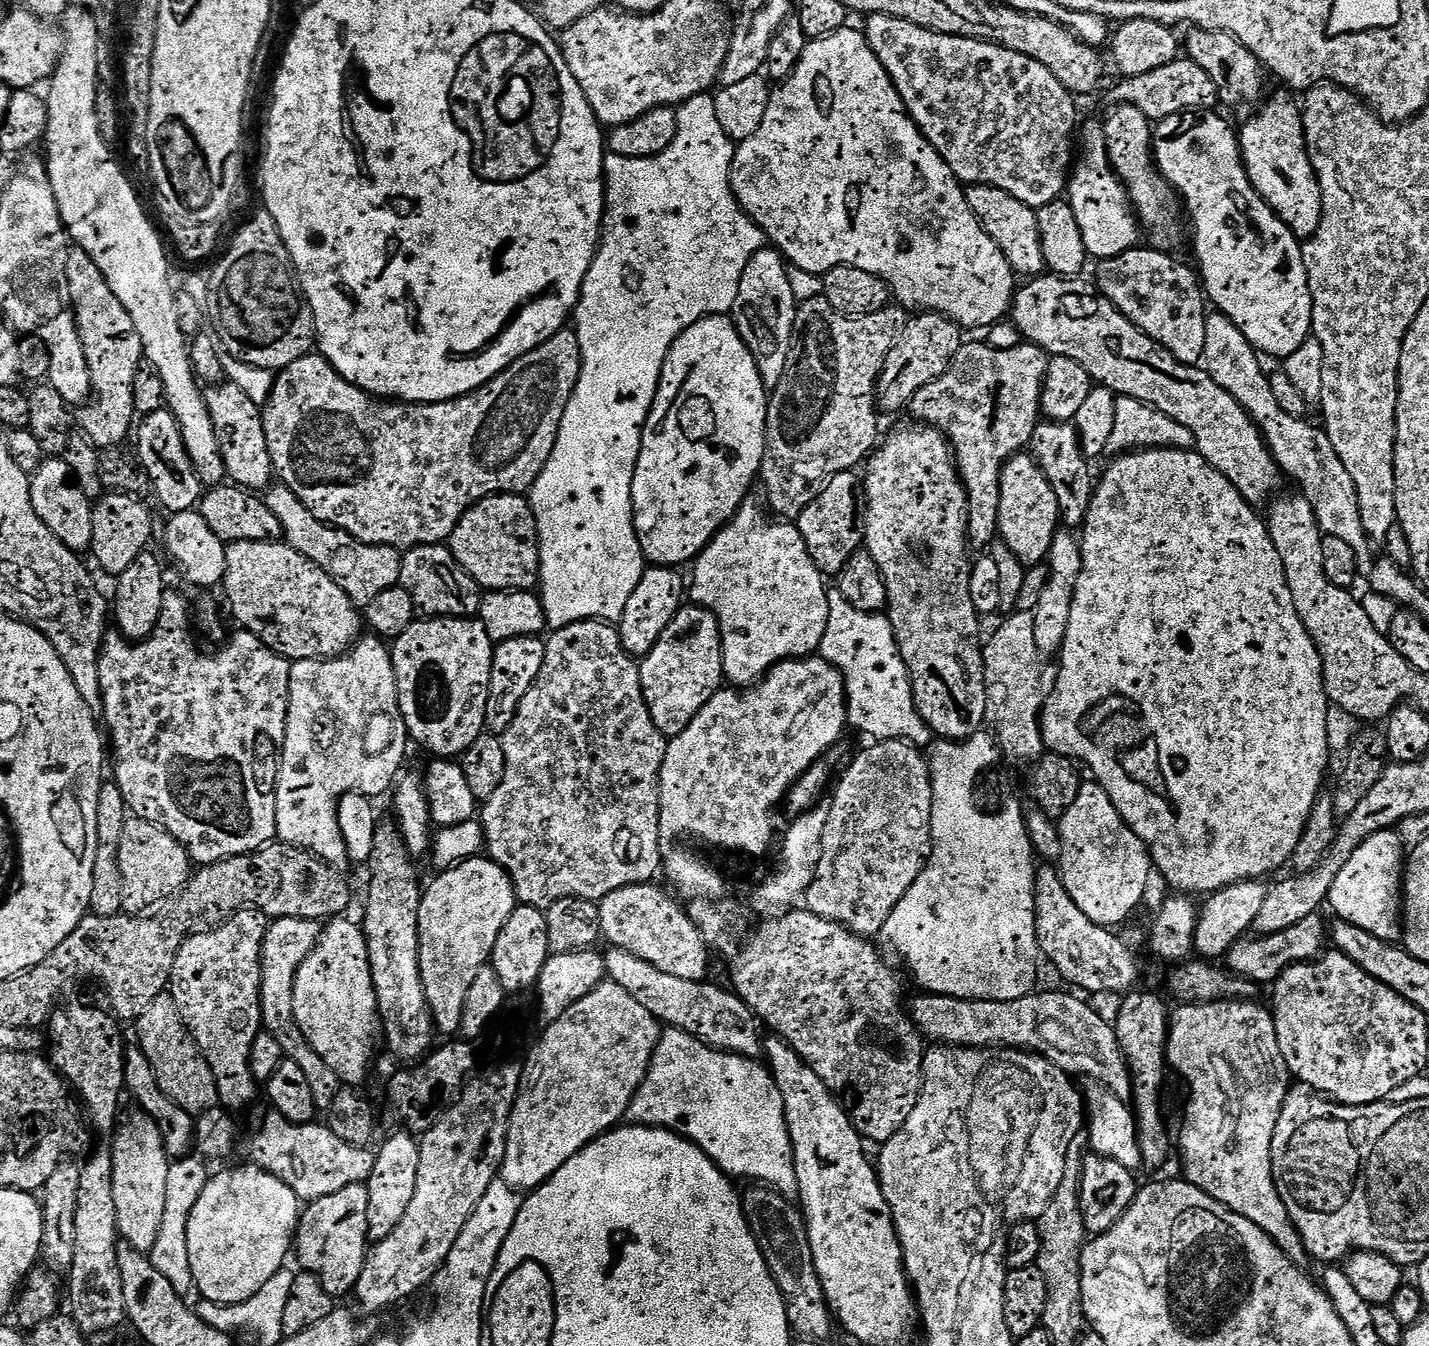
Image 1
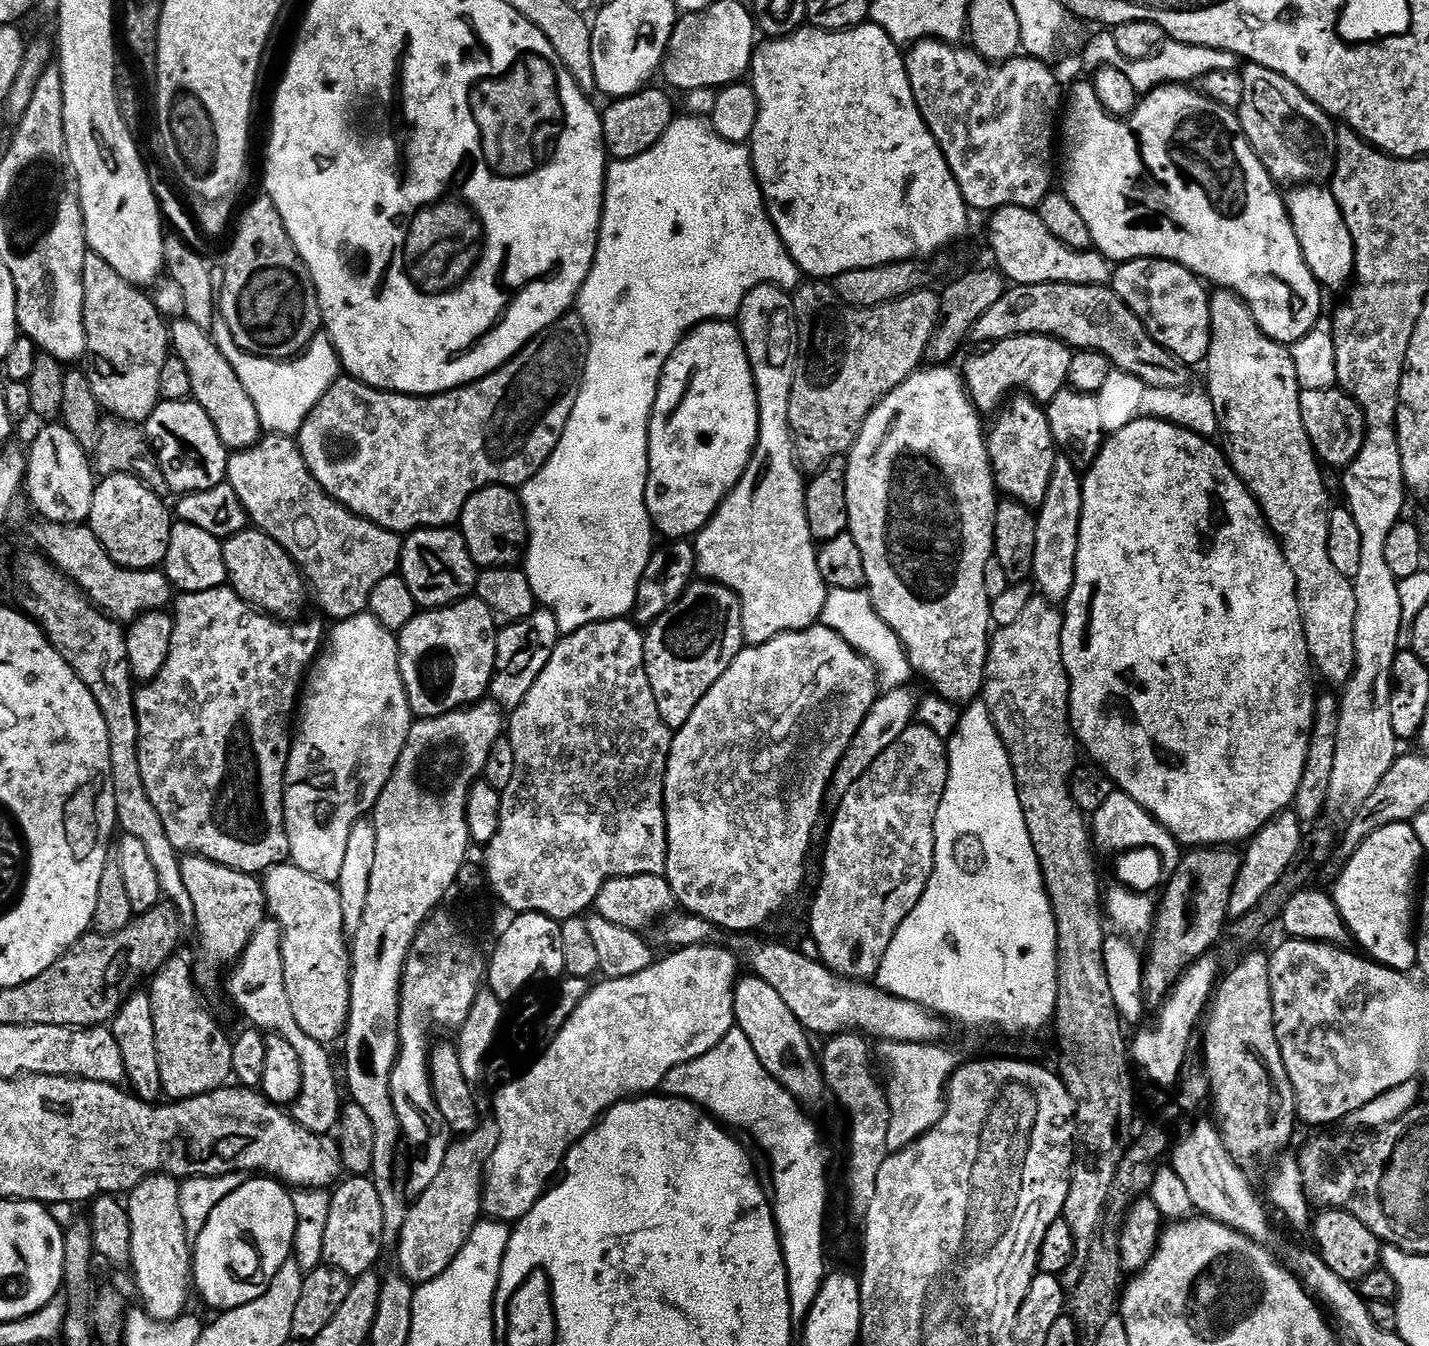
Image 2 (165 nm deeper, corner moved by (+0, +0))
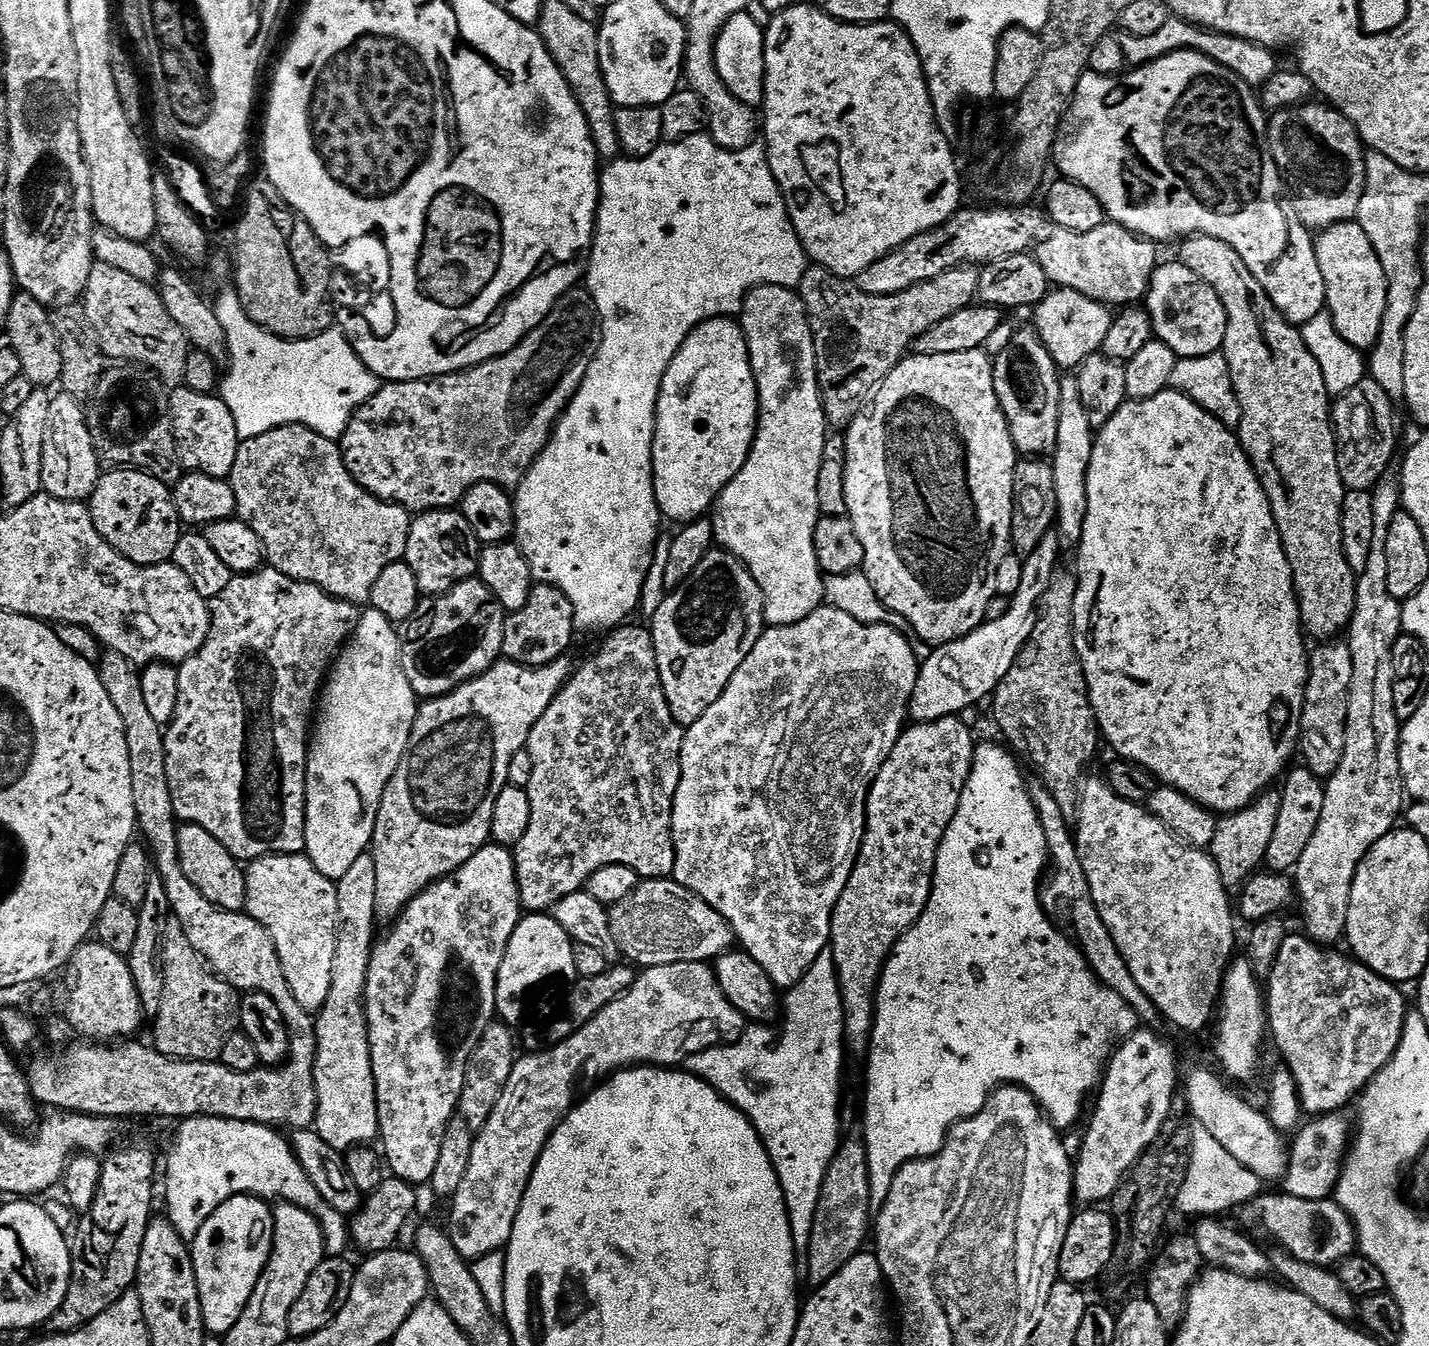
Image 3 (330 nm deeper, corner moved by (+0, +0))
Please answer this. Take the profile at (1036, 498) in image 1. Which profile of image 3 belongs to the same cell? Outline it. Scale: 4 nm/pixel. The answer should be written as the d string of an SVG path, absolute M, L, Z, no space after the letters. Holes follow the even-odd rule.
M1035 331L1014 333L1012 341L994 356L992 373L994 390L1017 453L1024 458L1040 458L1051 453L1058 442L1058 402L1062 376Z

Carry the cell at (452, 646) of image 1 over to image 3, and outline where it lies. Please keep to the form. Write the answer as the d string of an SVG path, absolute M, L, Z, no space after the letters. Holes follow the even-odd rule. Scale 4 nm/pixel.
M479 578L463 580L449 592L424 598L417 603L414 614L399 629L400 665L417 697L435 698L454 691L459 684L473 680L501 659L504 650L504 621L506 613L492 597L492 591Z

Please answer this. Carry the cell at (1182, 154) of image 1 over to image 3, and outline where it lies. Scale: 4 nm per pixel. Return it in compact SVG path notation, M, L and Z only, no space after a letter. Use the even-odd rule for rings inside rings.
M1178 51L1166 53L1165 56L1159 57L1156 60L1152 60L1147 64L1141 64L1139 66L1133 67L1130 70L1125 71L1123 74L1114 76L1099 76L1098 73L1092 71L1087 71L1084 73L1084 77L1078 82L1076 87L1076 92L1072 96L1072 100L1068 103L1068 110L1064 113L1063 120L1060 121L1060 134L1058 139L1054 142L1052 147L1052 159L1051 163L1054 168L1057 168L1059 175L1066 180L1073 180L1078 186L1084 186L1086 190L1090 190L1090 194L1094 194L1094 198L1098 198L1098 202L1104 207L1104 215L1107 217L1111 223L1121 224L1126 230L1130 230L1136 236L1143 239L1150 240L1153 242L1161 242L1160 240L1176 240L1179 241L1181 238L1187 238L1189 236L1209 236L1210 238L1216 238L1222 242L1226 242L1226 246L1230 246L1234 250L1238 250L1238 254L1242 258L1242 262L1246 262L1246 266L1250 270L1250 274L1254 274L1254 278L1258 278L1258 282L1262 286L1262 290L1266 290L1266 294L1270 298L1270 302L1277 310L1280 311L1280 315L1288 321L1289 324L1293 326L1303 326L1306 322L1310 322L1310 318L1314 318L1318 313L1325 311L1326 301L1324 298L1324 283L1322 282L1322 270L1318 266L1318 258L1316 257L1316 246L1314 243L1313 233L1309 228L1297 218L1295 211L1290 207L1284 200L1280 200L1280 188L1282 192L1282 181L1280 178L1280 172L1276 168L1276 163L1272 161L1272 156L1266 151L1265 145L1260 144L1256 141L1256 128L1252 125L1252 120L1248 116L1252 116L1256 111L1261 111L1261 101L1258 99L1257 93L1254 88L1248 85L1246 82L1242 81L1230 69L1226 69L1221 65L1215 63L1210 57L1203 56L1202 53L1196 51Z

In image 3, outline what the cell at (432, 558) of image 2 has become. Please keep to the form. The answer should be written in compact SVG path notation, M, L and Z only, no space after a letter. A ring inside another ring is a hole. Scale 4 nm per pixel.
M463 511L422 512L413 519L404 560L414 574L417 589L434 597L449 592L458 582L473 579L480 566L481 551L482 545L470 530Z

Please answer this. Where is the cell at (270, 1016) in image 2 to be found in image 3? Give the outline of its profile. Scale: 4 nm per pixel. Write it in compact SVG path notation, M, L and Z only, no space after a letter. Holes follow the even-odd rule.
M105 651L104 661L99 661L98 671L110 702L122 717L126 730L126 746L130 750L130 778L134 786L134 810L139 835L144 835L152 856L156 859L155 875L165 884L166 898L169 899L171 915L175 923L186 934L190 946L203 958L204 963L220 976L231 988L240 994L259 994L268 996L282 1010L284 1021L289 1028L296 1020L298 998L282 974L282 962L270 934L247 911L226 912L214 906L186 878L182 862L178 858L178 821L174 804L167 786L166 764L164 762L164 732L162 725L154 722L150 709L146 707L146 697L142 694L142 682L137 665L122 654Z

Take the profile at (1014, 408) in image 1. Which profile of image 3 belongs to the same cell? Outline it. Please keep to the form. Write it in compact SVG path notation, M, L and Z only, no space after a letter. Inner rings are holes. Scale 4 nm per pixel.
M1056 288L1035 305L1036 325L1034 331L1042 346L1050 354L1057 369L1075 370L1086 358L1097 355L1104 347L1104 339L1114 319L1109 305L1100 304L1086 294L1078 294L1069 288Z

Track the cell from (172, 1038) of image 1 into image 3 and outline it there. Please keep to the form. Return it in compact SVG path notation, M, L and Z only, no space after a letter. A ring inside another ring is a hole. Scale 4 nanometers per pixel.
M169 923L168 929L165 932L164 942L164 989L161 994L160 1008L154 1012L156 1018L156 1041L154 1047L156 1051L163 1054L163 1056L171 1056L173 1060L211 1060L219 1061L221 1059L221 1052L227 1038L224 1037L224 1032L233 1032L238 1024L238 1013L240 1010L241 997L238 995L235 988L231 988L225 980L217 976L207 964L196 964L197 958L200 955L194 950L194 946L190 946L190 942L186 938L186 934L180 929L179 924Z

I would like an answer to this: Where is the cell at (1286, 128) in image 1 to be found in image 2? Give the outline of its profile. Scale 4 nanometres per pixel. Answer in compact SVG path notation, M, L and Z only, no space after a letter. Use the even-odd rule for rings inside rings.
M1296 186L1287 193L1288 217L1294 226L1294 232L1298 238L1298 246L1304 255L1306 266L1314 274L1314 278L1325 289L1344 288L1353 283L1356 271L1356 246L1354 238L1350 234L1350 226L1346 226L1346 218L1334 198L1334 194L1324 186Z

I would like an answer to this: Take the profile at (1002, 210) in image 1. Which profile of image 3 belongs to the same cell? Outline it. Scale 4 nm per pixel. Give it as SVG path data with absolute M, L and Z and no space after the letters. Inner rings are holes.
M1111 222L1098 226L1098 230L1090 230L1090 234L1078 234L1065 228L1056 228L1053 233L1053 236L1045 235L1034 248L1035 258L1046 272L1049 285L1069 288L1078 294L1086 294L1086 298L1094 298L1098 303L1109 306L1132 306L1147 297L1152 271L1158 267L1157 245L1153 241L1136 236L1121 224Z

